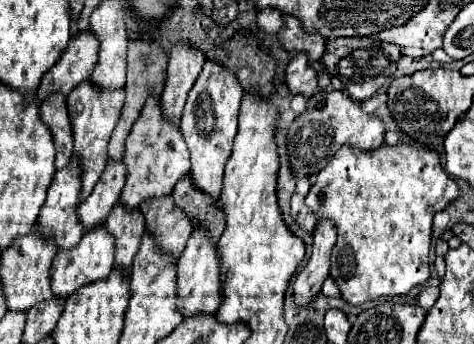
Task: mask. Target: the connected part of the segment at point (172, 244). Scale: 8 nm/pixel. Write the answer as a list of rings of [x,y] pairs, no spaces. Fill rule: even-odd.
[[[165,195],[163,199],[147,199],[139,209],[145,217],[145,229],[155,237],[155,245],[173,259],[179,259],[193,227],[183,219],[183,211],[175,211],[171,195]]]

